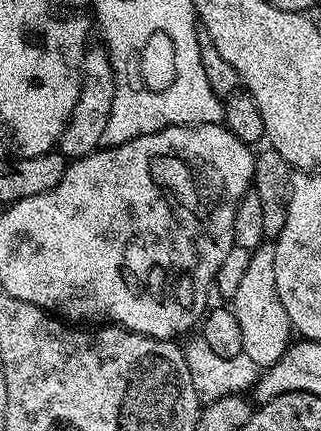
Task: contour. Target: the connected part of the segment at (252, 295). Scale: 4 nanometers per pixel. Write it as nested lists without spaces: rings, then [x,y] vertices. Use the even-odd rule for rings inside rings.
[[[263,244],[247,257],[246,271],[240,280],[240,288],[236,288],[234,293],[232,309],[236,320],[240,322],[242,354],[248,355],[260,368],[276,364],[276,360],[280,360],[280,356],[284,356],[292,344],[292,327],[288,312],[284,312],[284,304],[280,304],[280,296],[276,292],[276,256],[273,245]]]

